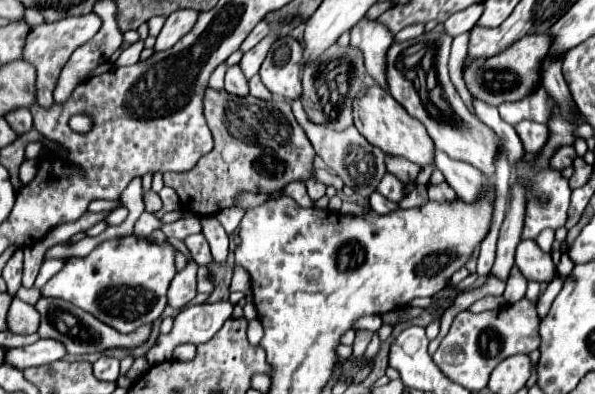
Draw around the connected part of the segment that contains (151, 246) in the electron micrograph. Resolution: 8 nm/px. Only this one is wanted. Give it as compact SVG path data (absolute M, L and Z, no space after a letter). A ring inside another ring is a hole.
M128 235L128 237L118 237L110 241L102 241L96 245L96 249L86 255L86 257L72 257L66 261L62 271L54 275L44 287L42 295L52 297L52 299L64 299L88 313L92 313L96 319L102 319L106 325L118 329L118 331L136 331L142 323L154 323L164 307L166 307L166 291L170 281L176 275L176 265L174 265L174 253L176 249L168 243L154 243L146 237L138 235Z

